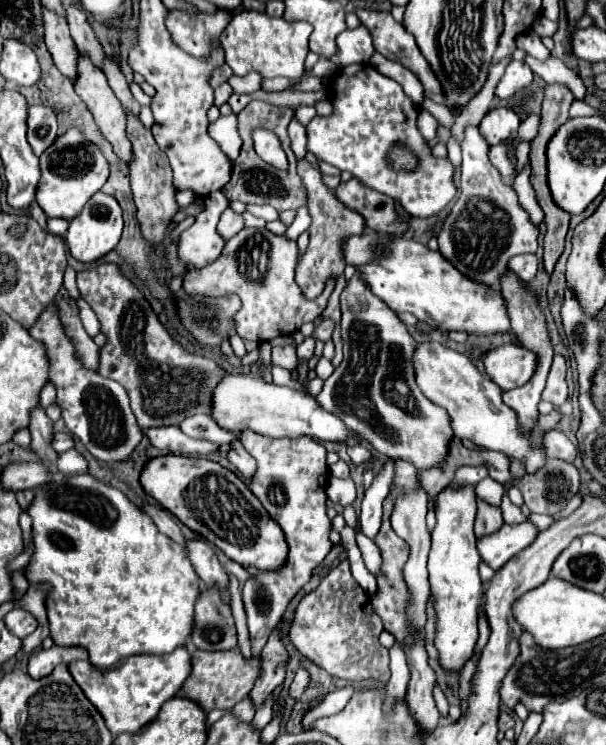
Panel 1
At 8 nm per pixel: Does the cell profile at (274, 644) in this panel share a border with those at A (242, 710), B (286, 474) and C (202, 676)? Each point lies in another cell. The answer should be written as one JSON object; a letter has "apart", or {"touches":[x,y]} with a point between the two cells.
{"A":{"touches":[252,701]},"B":{"touches":[266,642]},"C":{"touches":[256,678]}}

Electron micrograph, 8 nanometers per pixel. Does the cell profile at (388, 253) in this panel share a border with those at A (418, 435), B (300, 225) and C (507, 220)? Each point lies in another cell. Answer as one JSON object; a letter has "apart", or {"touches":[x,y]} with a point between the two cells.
{"A":{"touches":[377,296]},"B":"apart","C":{"touches":[464,273]}}

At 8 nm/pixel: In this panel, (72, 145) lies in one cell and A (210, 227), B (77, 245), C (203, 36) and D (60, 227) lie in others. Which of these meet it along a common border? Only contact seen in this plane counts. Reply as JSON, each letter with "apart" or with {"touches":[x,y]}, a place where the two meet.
{"A":"apart","B":{"touches":[85,203]},"C":"apart","D":{"touches":[60,217]}}

